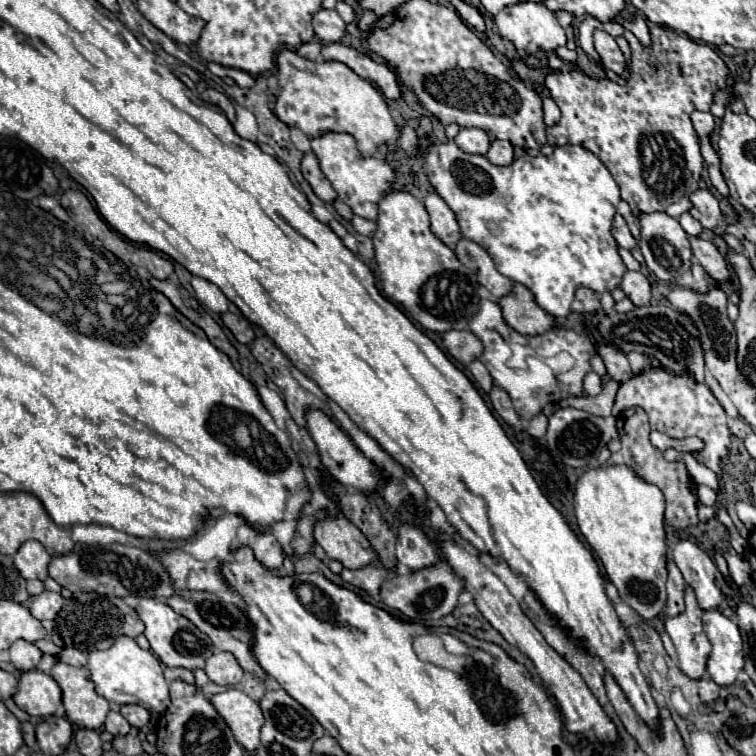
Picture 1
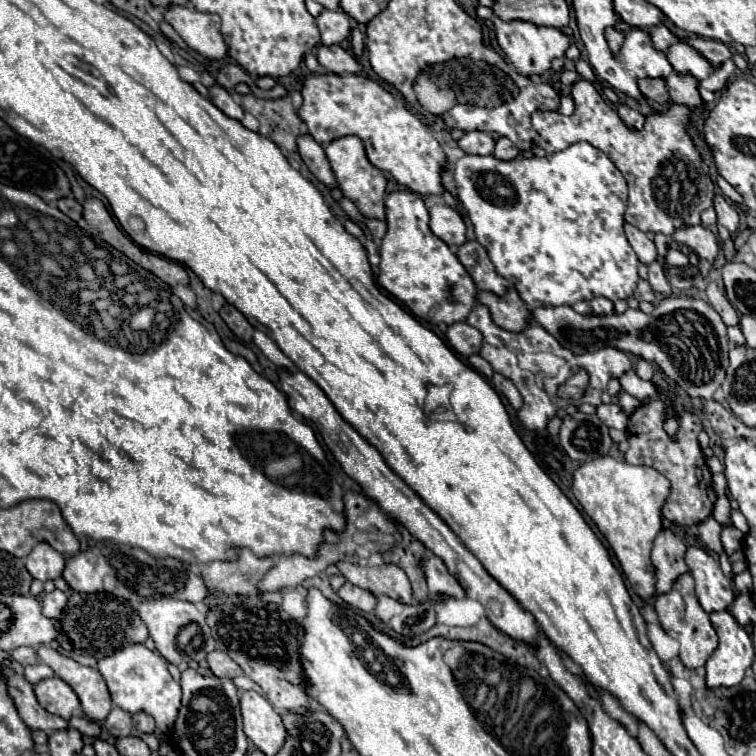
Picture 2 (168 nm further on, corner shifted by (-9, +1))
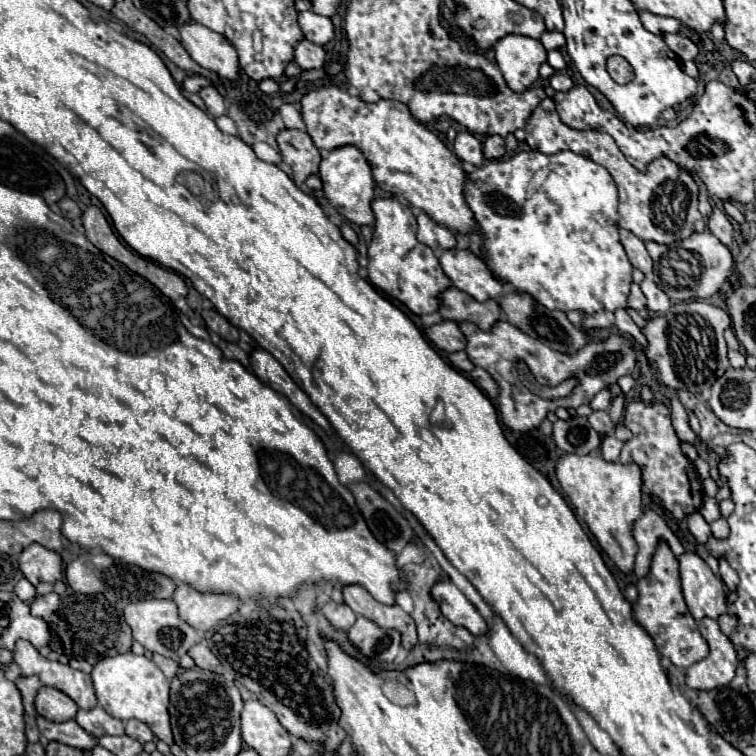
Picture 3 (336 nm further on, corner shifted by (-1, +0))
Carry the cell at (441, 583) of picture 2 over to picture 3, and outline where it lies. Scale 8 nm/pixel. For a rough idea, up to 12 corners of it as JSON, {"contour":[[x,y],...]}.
{"contour":[[449,581],[435,583],[441,613],[471,635],[489,627],[473,603]]}

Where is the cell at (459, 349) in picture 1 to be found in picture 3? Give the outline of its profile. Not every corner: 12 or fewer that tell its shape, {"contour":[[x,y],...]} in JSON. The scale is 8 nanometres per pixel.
{"contour":[[455,321],[425,329],[443,353],[465,349],[465,337]]}

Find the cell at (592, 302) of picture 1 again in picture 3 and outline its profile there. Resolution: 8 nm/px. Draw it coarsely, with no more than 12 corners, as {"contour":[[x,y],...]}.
{"contour":[[611,311],[583,315],[583,329],[609,329],[615,317]]}

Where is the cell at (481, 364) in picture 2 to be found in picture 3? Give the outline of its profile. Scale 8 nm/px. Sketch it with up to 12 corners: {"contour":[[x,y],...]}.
{"contour":[[465,351],[449,353],[447,359],[457,371],[469,373],[473,363]]}

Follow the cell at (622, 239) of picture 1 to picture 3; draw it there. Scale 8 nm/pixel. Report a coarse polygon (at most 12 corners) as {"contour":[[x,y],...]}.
{"contour":[[621,229],[621,245],[631,265],[649,273],[653,261],[645,243],[631,231]]}

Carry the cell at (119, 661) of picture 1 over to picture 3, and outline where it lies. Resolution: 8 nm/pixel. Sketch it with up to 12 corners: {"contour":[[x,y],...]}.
{"contour":[[145,655],[101,659],[97,703],[173,745],[169,681]]}

